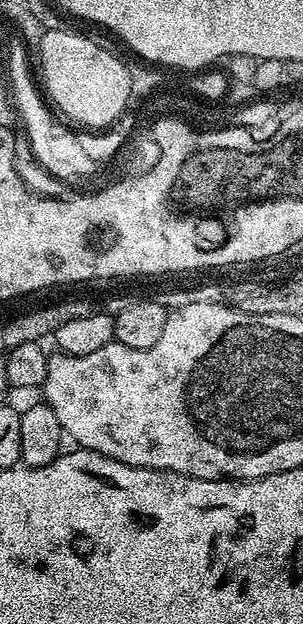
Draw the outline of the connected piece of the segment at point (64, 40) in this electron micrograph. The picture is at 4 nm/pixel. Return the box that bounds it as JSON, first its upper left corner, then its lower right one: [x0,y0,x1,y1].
[36,32,128,127]

